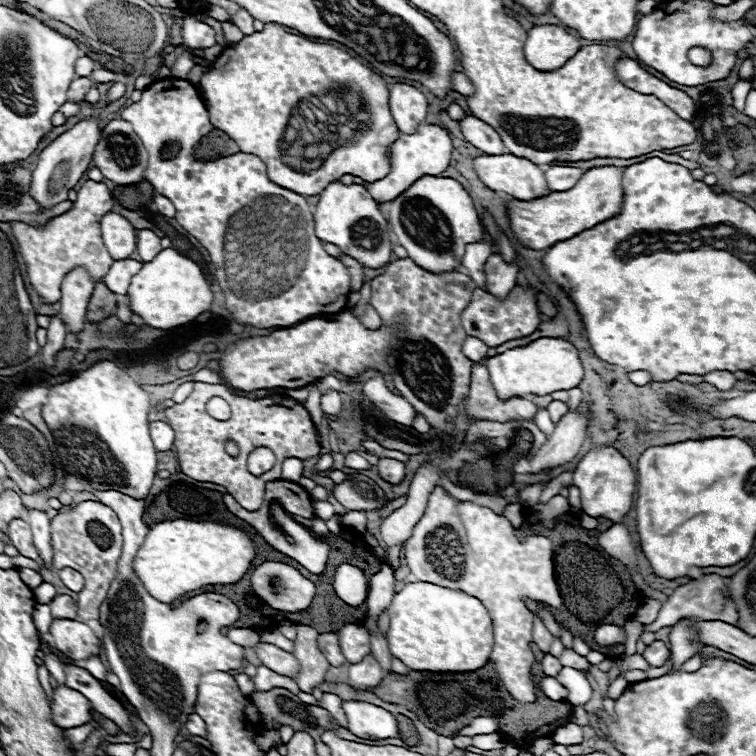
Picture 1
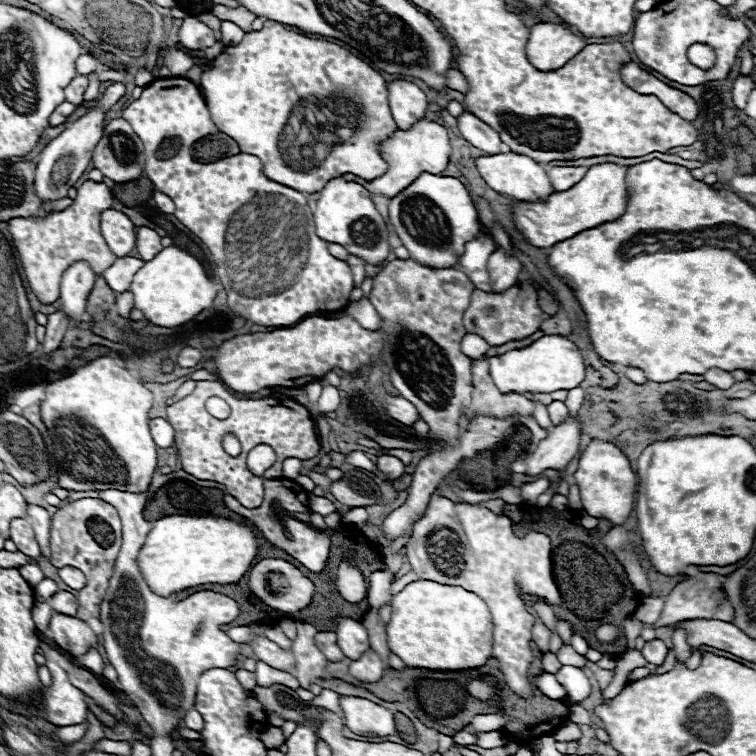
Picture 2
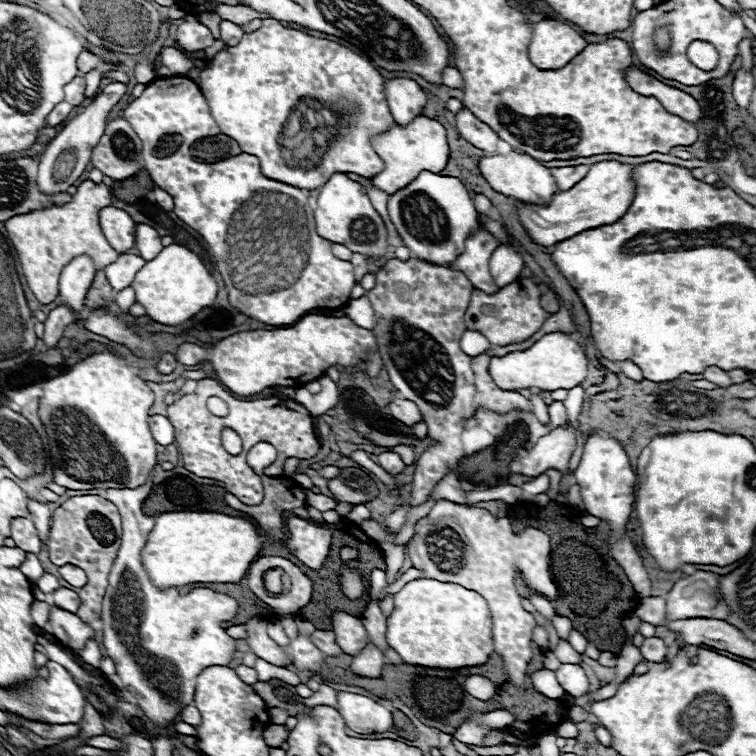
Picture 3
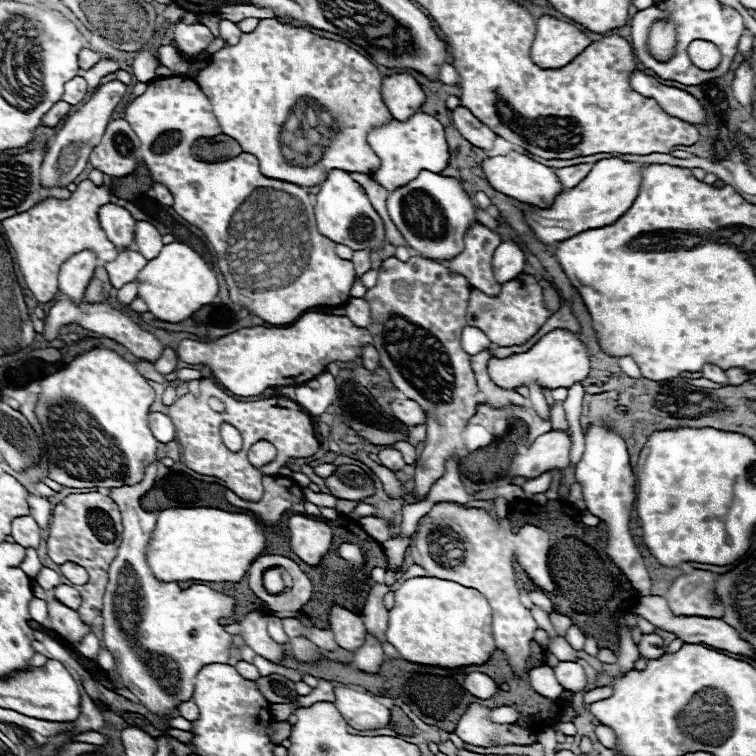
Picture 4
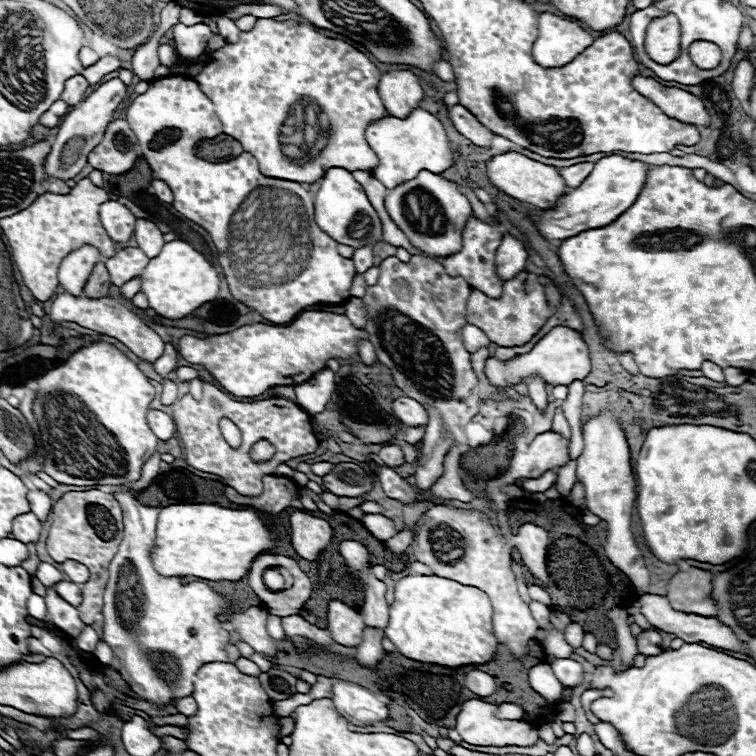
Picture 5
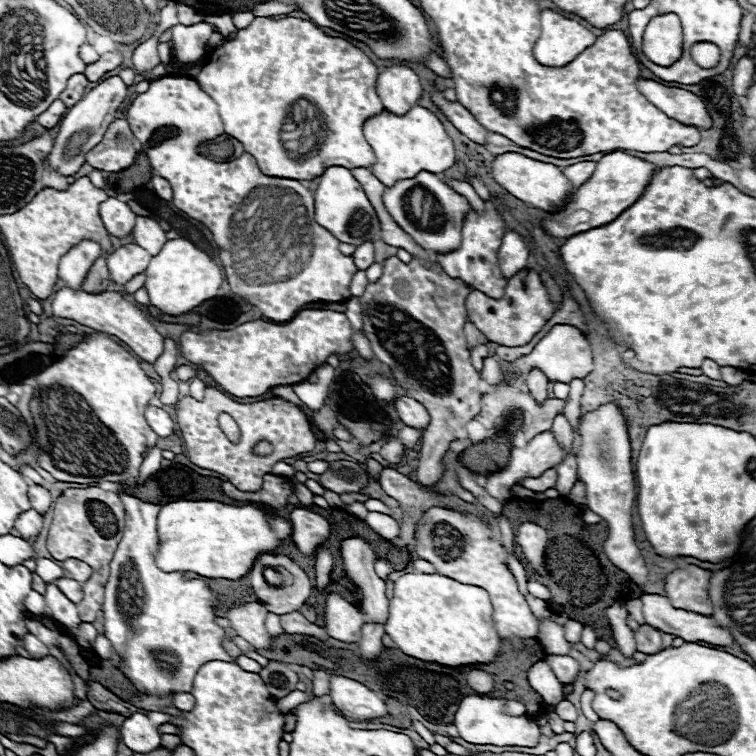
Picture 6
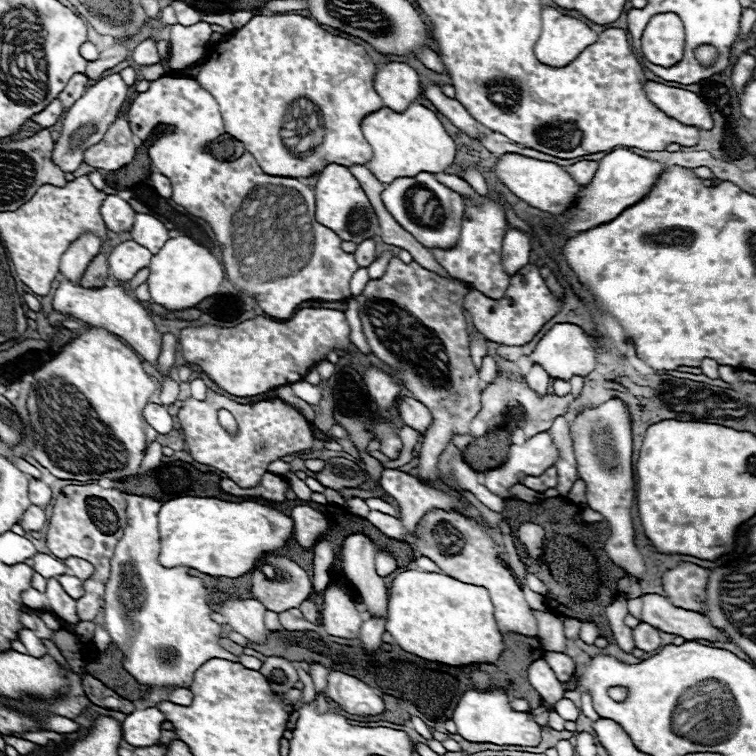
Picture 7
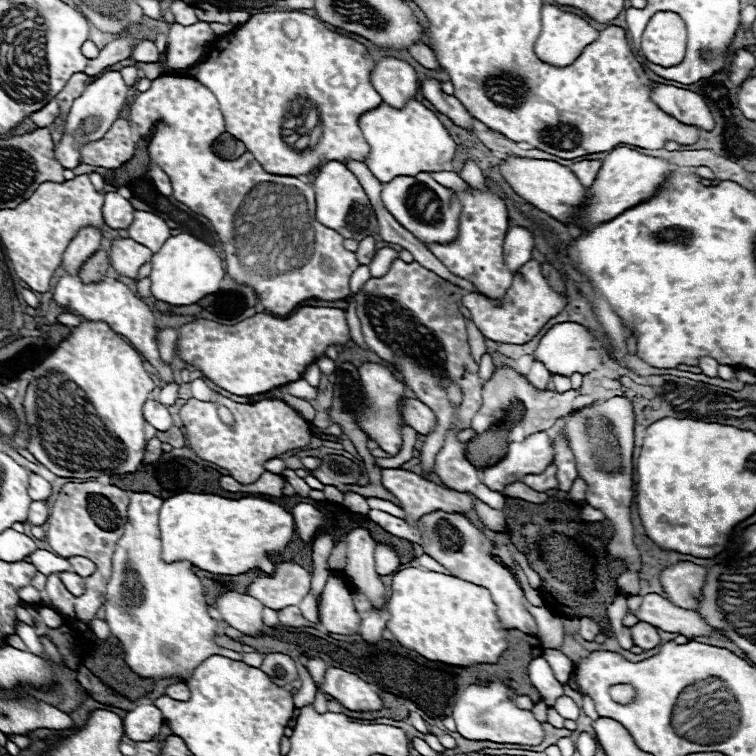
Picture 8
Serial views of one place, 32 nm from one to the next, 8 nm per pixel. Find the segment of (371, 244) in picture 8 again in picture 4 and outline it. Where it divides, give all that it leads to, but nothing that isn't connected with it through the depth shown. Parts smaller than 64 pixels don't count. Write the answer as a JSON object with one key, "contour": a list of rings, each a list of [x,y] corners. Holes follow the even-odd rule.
{"contour":[[[354,252],[352,264],[354,264],[354,270],[358,276],[368,272],[370,270],[370,252]]]}

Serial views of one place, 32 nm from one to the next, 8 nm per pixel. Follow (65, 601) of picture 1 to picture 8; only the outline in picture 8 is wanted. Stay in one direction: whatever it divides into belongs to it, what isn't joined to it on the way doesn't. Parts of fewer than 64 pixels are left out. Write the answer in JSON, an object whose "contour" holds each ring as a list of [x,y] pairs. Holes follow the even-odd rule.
{"contour":[[[60,572],[60,578],[62,578],[64,586],[66,586],[74,596],[80,596],[80,594],[84,592],[84,588],[86,588],[84,578],[78,576],[76,572]]]}

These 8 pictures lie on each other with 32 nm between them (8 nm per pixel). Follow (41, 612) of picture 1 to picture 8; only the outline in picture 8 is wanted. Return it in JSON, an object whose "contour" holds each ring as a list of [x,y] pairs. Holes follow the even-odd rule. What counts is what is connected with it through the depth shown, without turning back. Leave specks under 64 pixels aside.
{"contour":[[[34,586],[20,588],[18,594],[20,594],[20,598],[22,598],[24,602],[28,602],[28,604],[46,604],[46,602],[48,602],[48,600],[46,600],[46,594],[40,592],[40,590],[36,590]]]}

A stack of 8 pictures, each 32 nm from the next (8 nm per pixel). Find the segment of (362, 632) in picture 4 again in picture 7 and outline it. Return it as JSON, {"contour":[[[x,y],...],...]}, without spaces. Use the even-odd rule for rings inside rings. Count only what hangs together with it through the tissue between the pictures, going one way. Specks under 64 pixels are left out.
{"contour":[[[336,580],[324,590],[322,602],[322,624],[328,634],[340,638],[358,638],[362,626],[362,614],[356,610],[350,596],[338,586]]]}

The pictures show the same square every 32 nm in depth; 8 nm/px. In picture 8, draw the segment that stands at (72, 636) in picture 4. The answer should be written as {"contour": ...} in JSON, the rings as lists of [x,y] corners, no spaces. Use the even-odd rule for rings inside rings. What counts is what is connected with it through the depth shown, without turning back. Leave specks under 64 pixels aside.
{"contour":[[[58,572],[50,574],[46,578],[46,596],[48,596],[48,602],[50,606],[54,606],[62,616],[66,618],[76,618],[74,614],[74,604],[72,604],[72,594],[66,590],[66,586],[62,584]]]}

